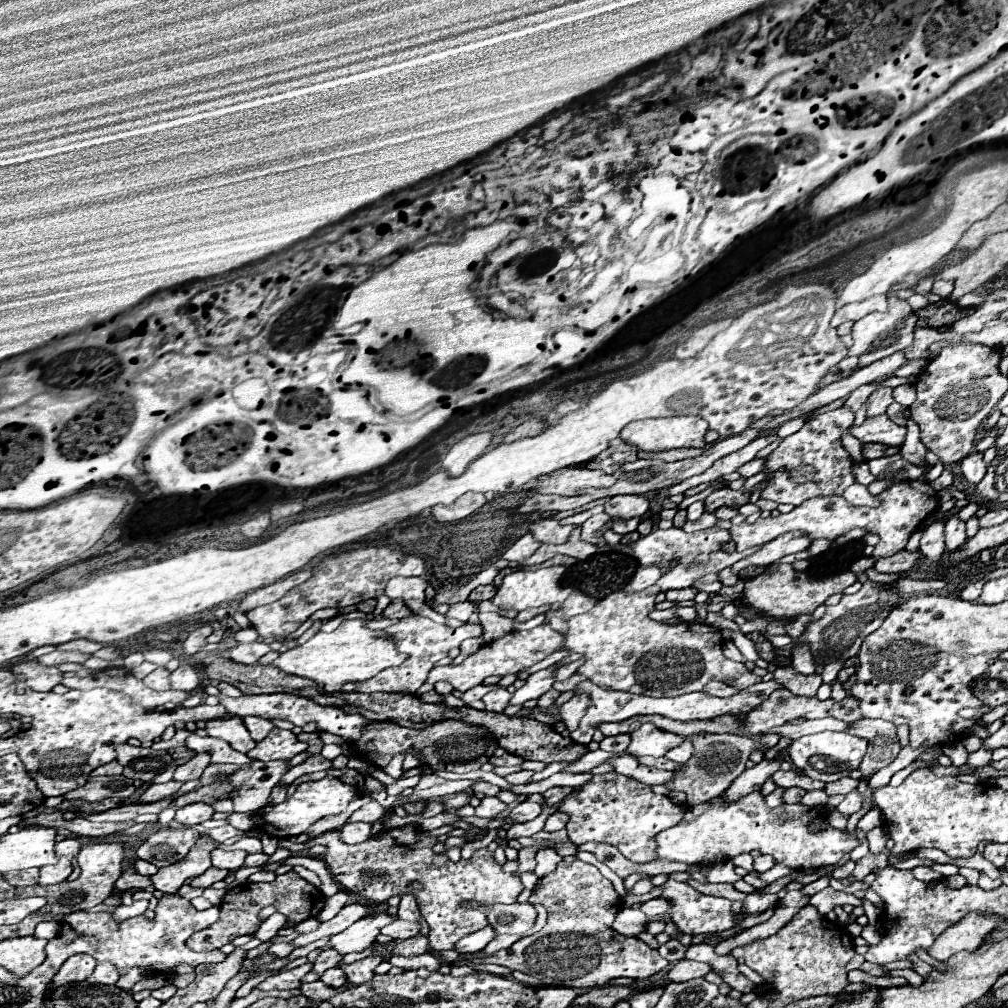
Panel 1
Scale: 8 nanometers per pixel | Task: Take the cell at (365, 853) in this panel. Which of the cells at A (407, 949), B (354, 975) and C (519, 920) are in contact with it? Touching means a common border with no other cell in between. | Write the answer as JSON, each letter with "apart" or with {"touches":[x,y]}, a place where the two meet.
{"A":{"touches":[428,943]},"B":"apart","C":{"touches":[501,903]}}

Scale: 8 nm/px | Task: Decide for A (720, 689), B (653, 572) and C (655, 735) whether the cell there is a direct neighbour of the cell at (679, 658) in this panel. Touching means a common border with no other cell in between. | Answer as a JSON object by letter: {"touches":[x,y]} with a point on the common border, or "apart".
{"A":{"touches":[711,681]},"B":{"touches":[640,589]},"C":"apart"}

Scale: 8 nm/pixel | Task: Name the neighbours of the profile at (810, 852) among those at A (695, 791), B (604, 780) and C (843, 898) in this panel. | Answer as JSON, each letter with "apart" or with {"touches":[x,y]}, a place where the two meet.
{"A":{"touches":[715,797]},"B":{"touches":[660,832]},"C":"apart"}

